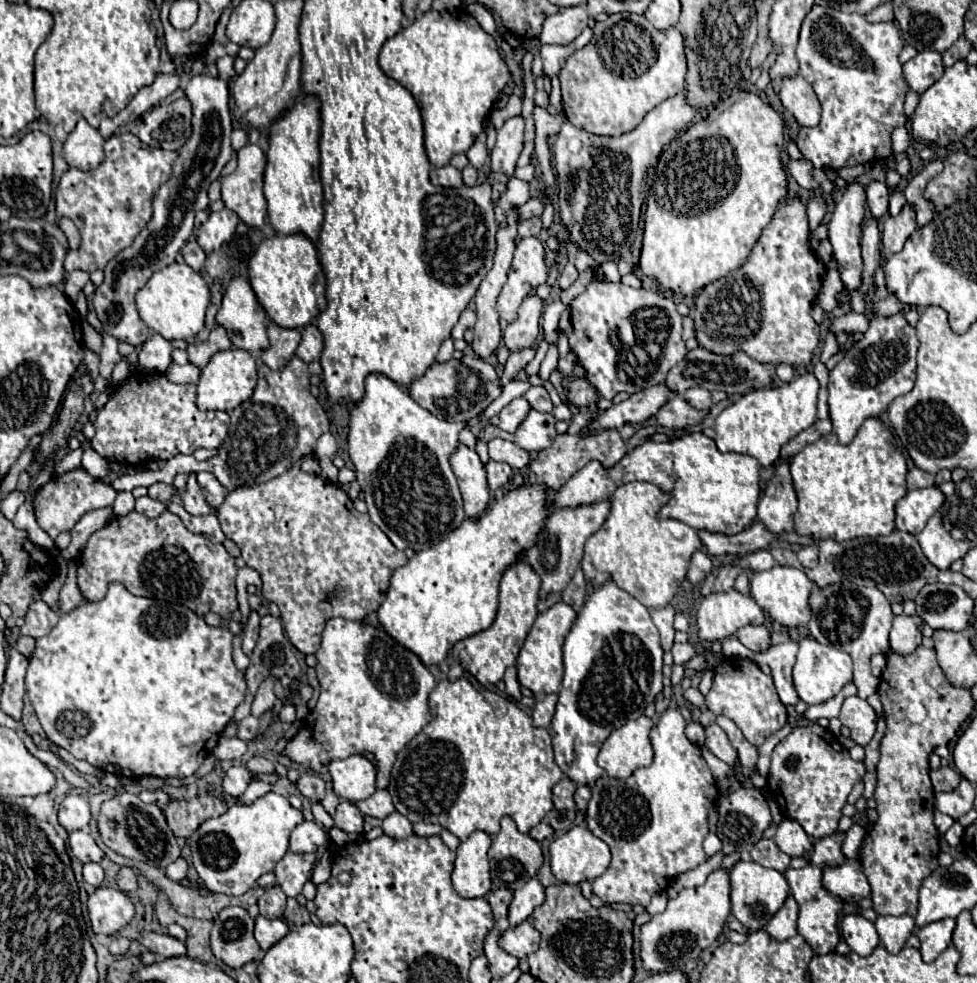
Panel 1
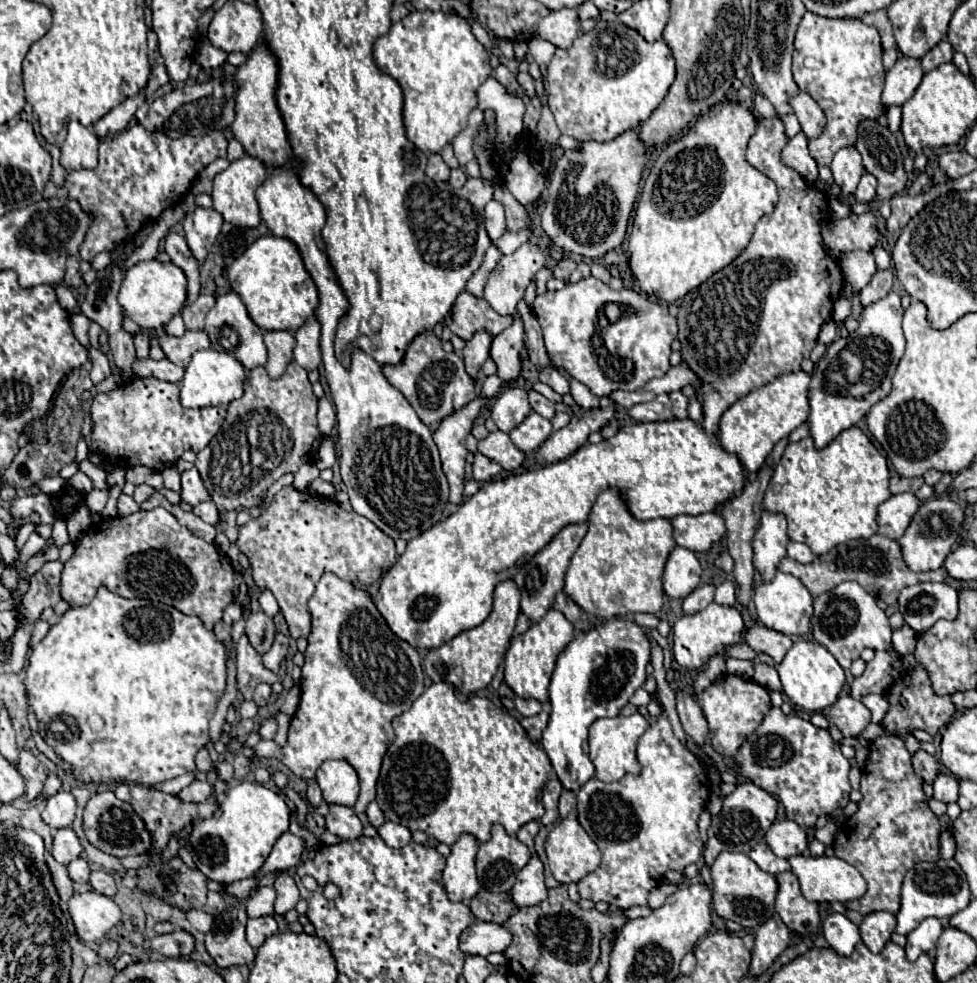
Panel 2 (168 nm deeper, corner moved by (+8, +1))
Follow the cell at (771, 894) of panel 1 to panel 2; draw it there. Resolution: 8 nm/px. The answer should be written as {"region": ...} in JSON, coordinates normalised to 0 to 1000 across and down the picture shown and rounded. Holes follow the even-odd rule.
{"region":[[[740,867],[728,879],[728,907],[730,907],[730,924],[732,928],[742,934],[758,940],[765,946],[773,946],[781,938],[785,938],[793,930],[793,909],[795,897],[793,891],[781,887],[765,869],[754,867]]]}

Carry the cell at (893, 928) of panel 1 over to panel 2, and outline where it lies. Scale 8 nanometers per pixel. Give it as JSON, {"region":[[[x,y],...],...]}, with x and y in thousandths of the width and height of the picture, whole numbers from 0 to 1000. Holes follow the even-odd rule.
{"region":[[[892,928],[883,934],[879,948],[881,948],[881,956],[883,960],[894,968],[900,970],[900,966],[904,966],[904,962],[910,958],[912,948],[916,946],[916,932],[910,928]]]}

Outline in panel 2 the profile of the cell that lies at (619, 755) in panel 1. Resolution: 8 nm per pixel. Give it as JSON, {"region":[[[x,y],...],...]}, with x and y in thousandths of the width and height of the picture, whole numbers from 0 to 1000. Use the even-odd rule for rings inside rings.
{"region":[[[650,724],[646,728],[629,728],[629,730],[615,730],[609,732],[603,741],[603,771],[609,779],[609,789],[617,796],[629,796],[640,787],[652,789],[656,779],[650,769],[652,753],[662,743],[662,732]]]}

